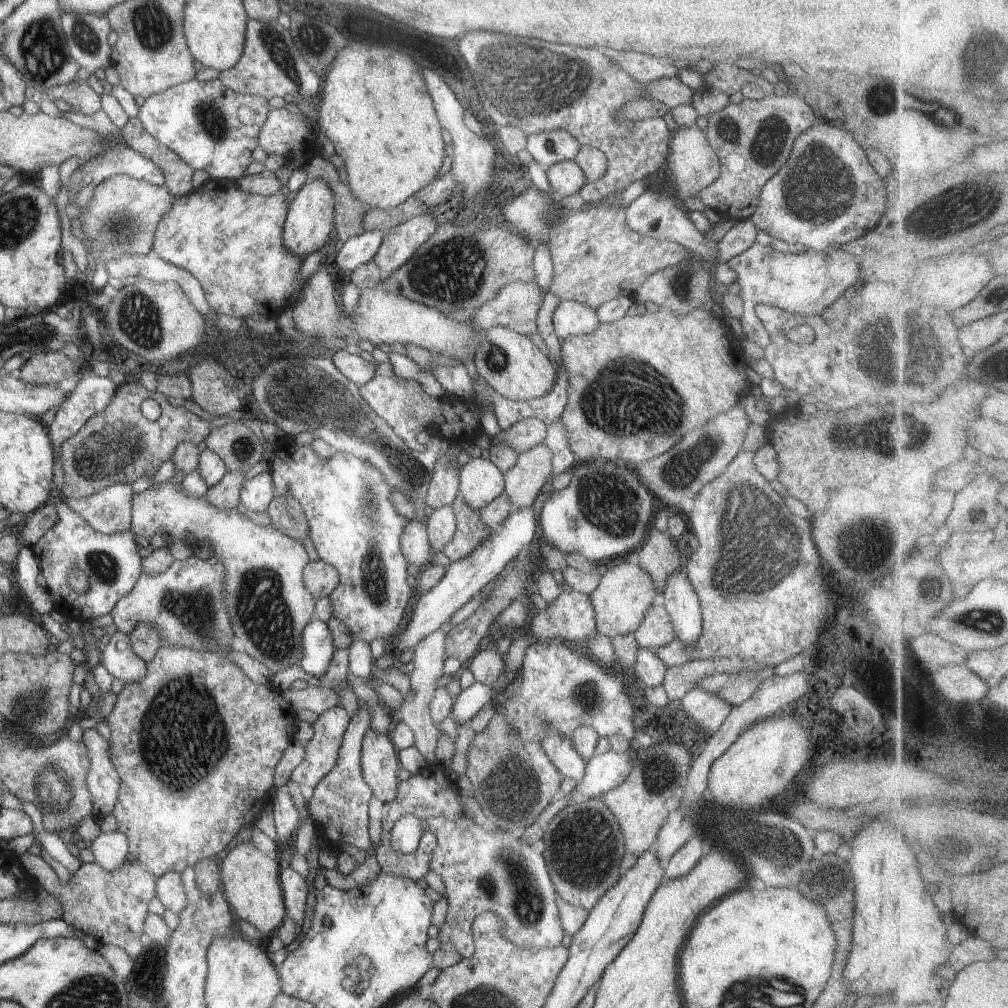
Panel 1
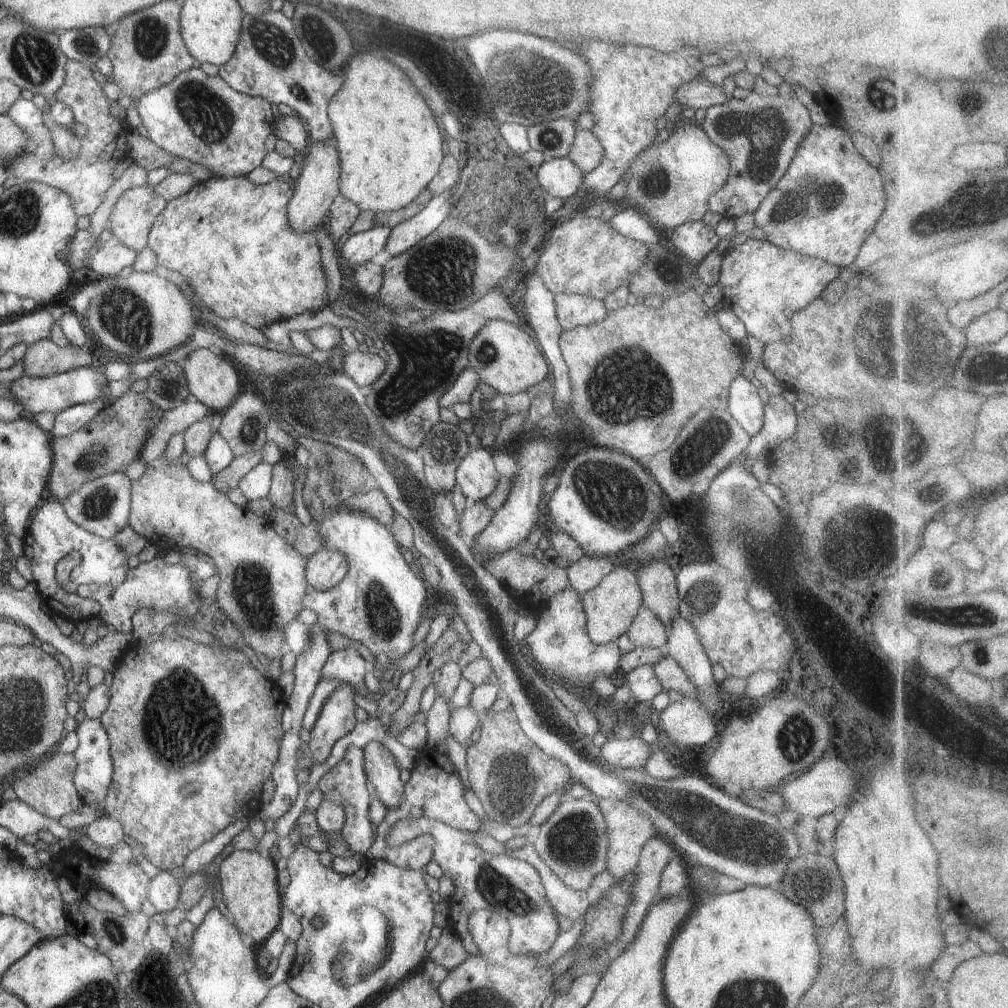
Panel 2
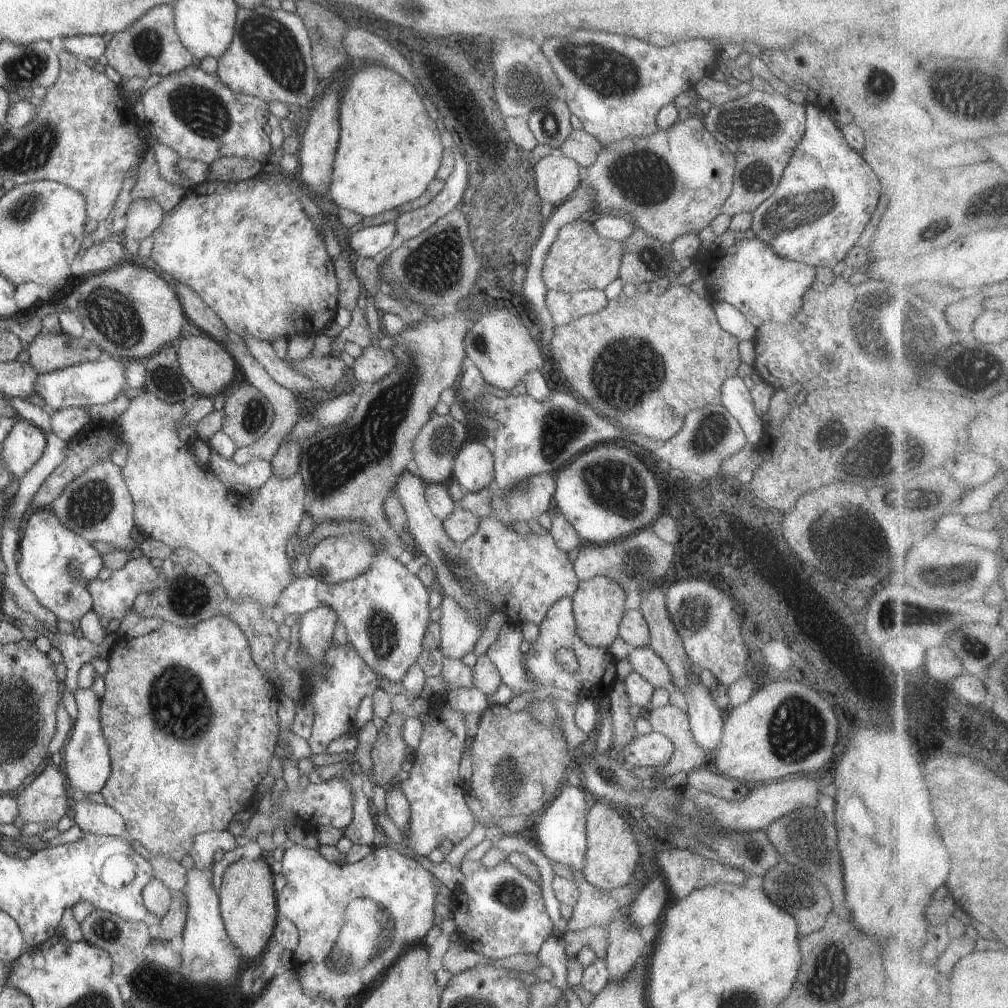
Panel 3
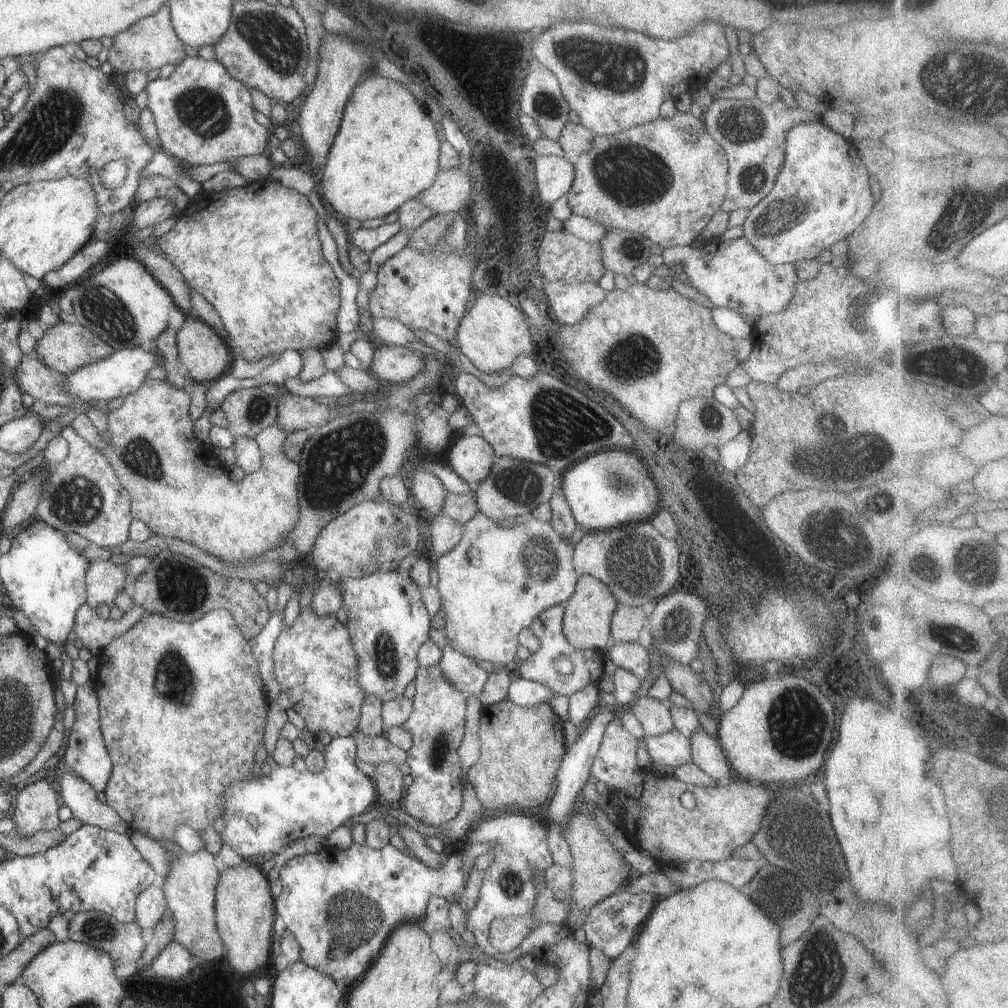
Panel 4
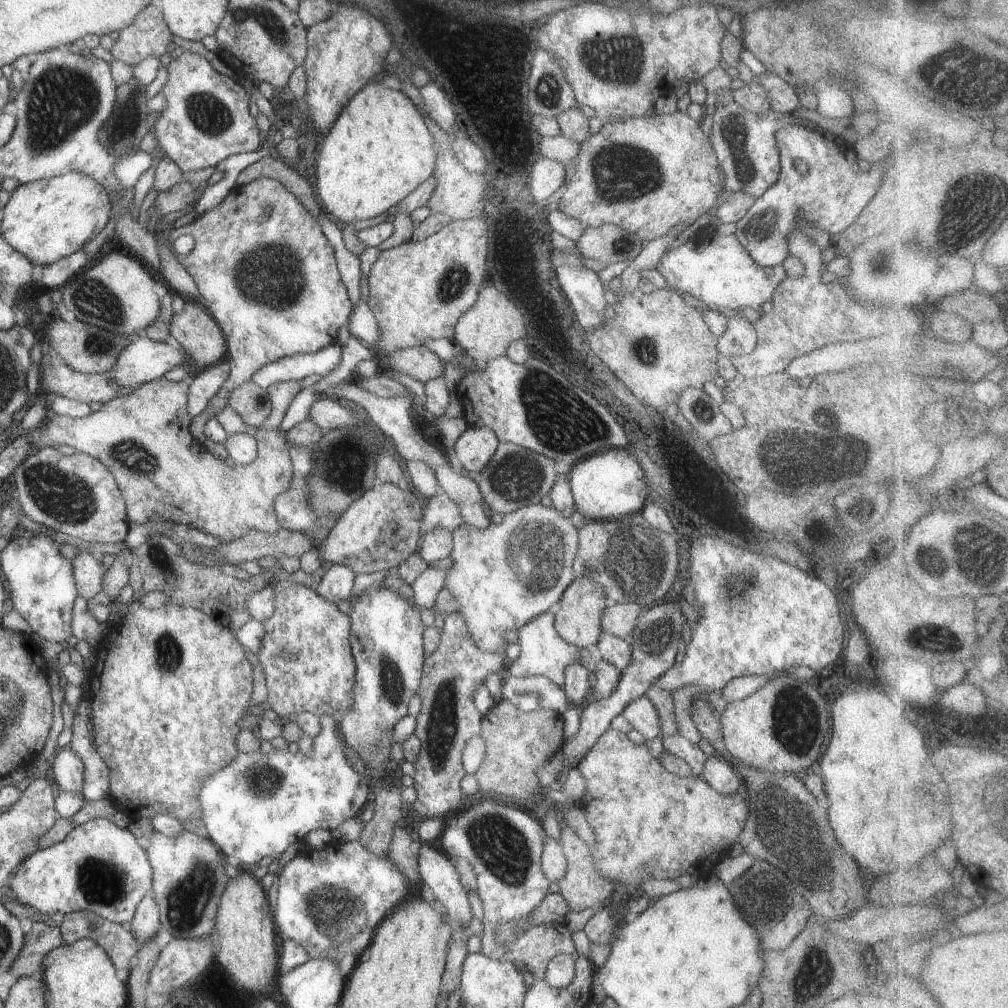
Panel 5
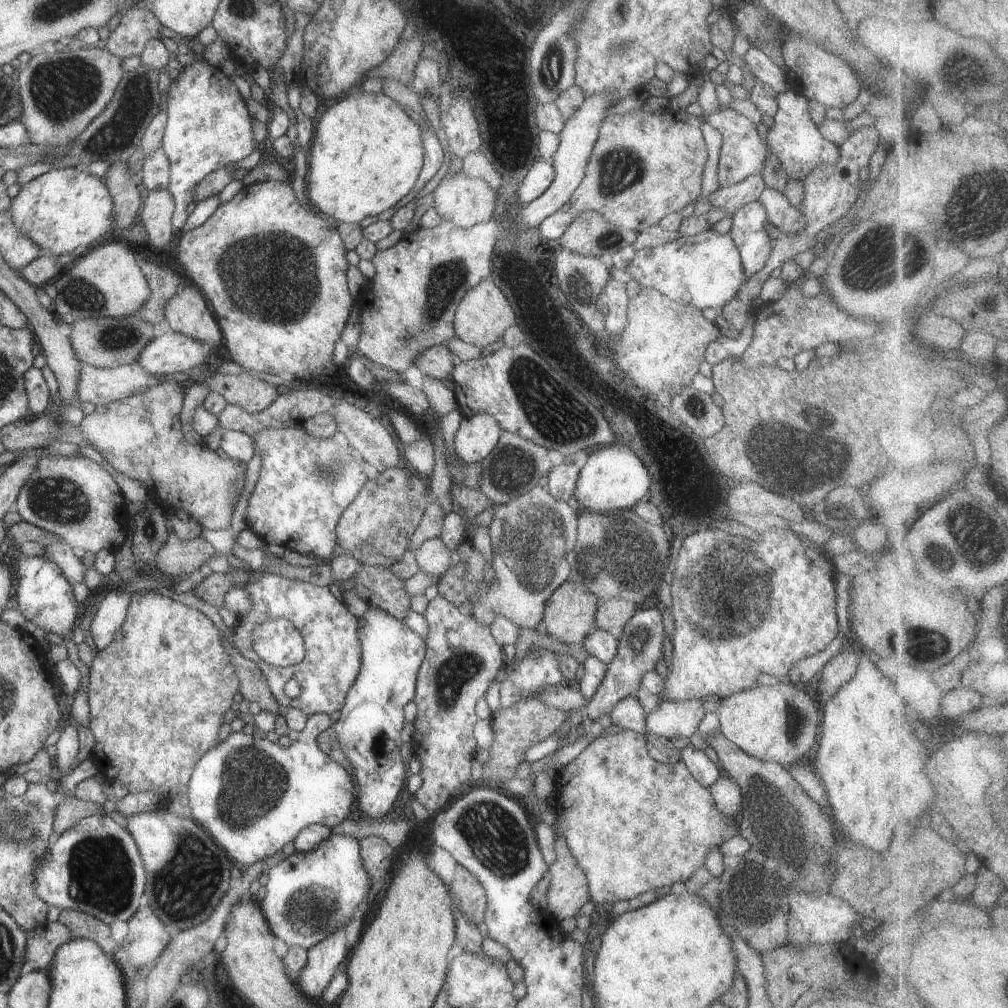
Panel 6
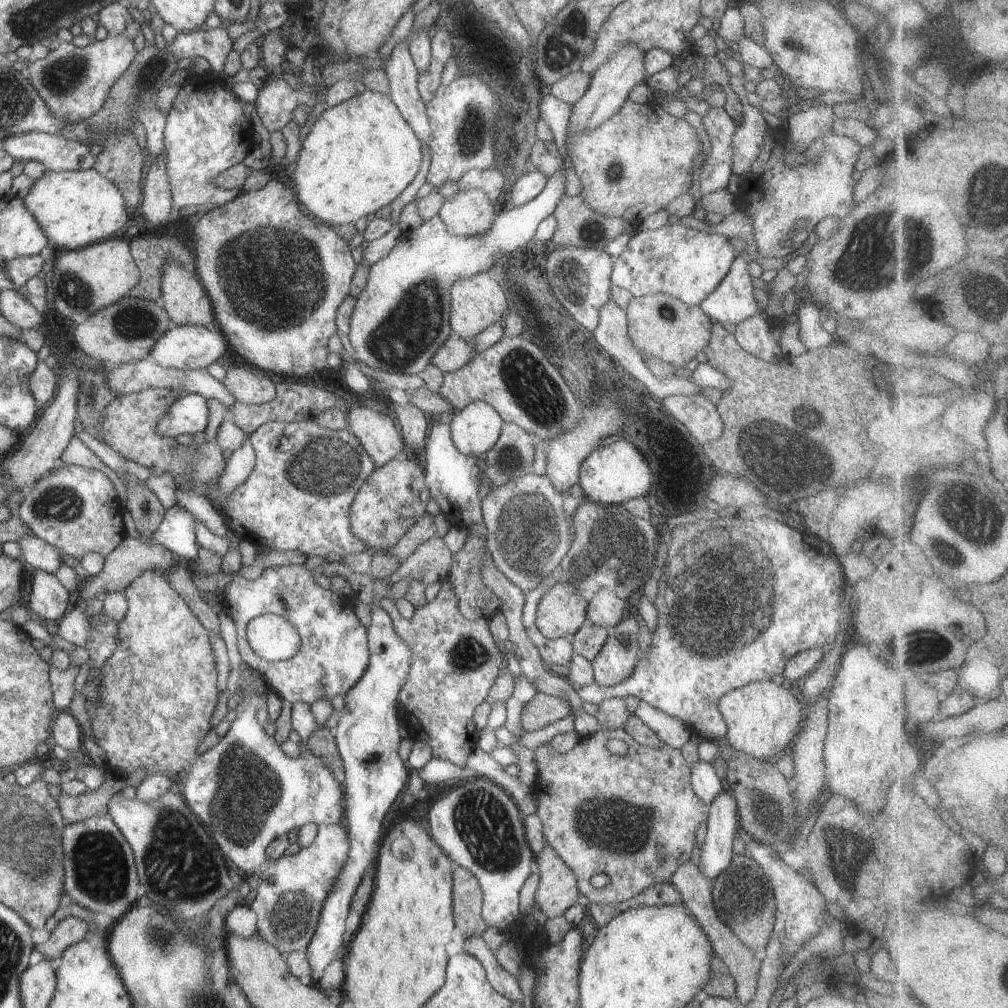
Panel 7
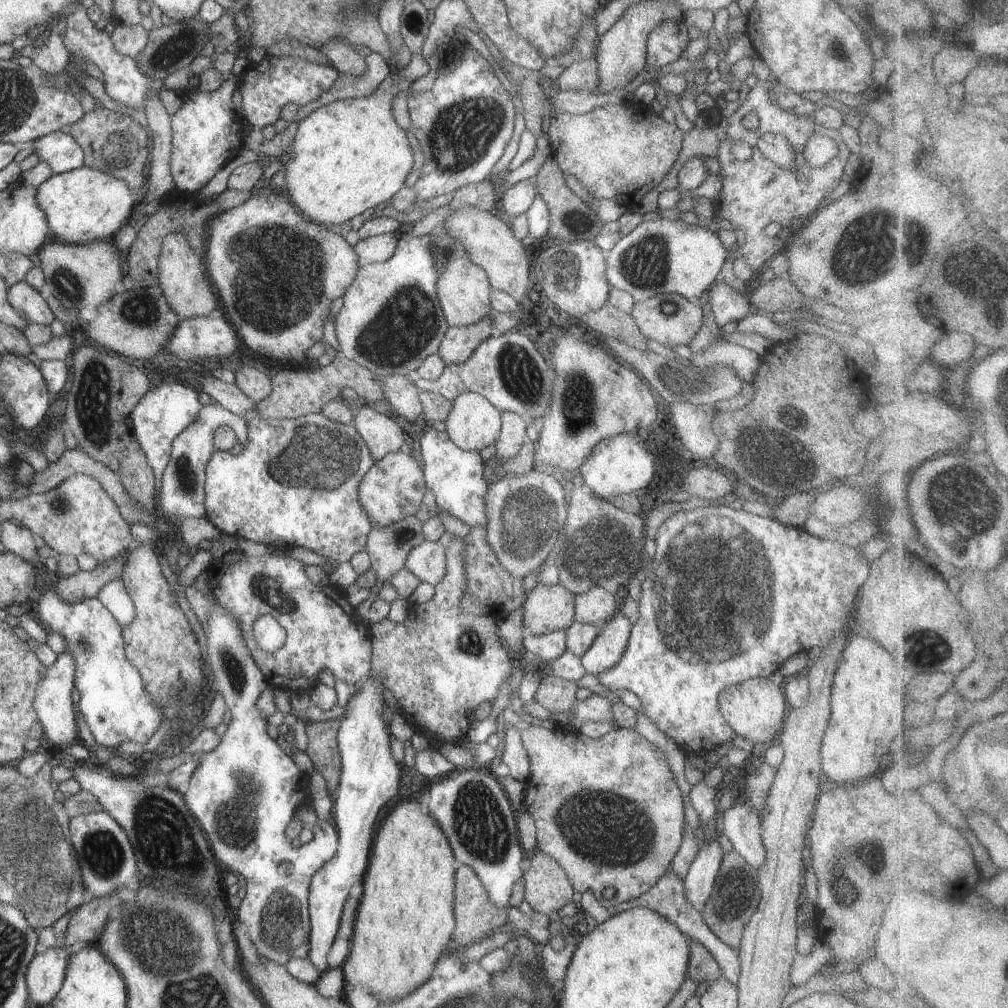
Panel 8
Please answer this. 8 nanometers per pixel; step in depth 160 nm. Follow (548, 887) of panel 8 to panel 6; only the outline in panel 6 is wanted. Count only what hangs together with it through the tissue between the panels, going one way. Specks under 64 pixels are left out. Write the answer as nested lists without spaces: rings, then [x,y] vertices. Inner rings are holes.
[[[557,835],[555,849],[557,859],[549,866],[551,883],[544,911],[563,921],[565,918],[575,917],[580,908],[592,900],[587,876],[562,835]]]

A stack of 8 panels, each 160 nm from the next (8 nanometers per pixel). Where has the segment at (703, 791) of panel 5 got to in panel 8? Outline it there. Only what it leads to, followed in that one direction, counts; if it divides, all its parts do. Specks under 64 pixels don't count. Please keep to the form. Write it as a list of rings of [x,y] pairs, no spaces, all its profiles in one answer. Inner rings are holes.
[[[532,725],[530,728],[521,731],[521,739],[529,756],[530,776],[525,783],[524,790],[524,810],[528,810],[532,814],[533,819],[536,820],[536,834],[537,836],[537,851],[545,852],[549,857],[552,857],[568,875],[572,886],[576,892],[586,892],[591,890],[598,902],[606,908],[618,906],[620,903],[626,902],[630,899],[638,898],[645,892],[648,892],[659,880],[661,876],[670,872],[671,863],[682,844],[682,832],[684,832],[685,813],[684,800],[682,799],[682,792],[678,788],[674,772],[668,765],[666,755],[654,743],[651,743],[643,737],[640,733],[629,731],[620,727],[614,728],[597,739],[591,739],[584,736],[578,730],[566,729],[560,727],[559,730],[550,730],[548,728]],[[614,826],[616,834],[614,834]],[[598,838],[610,838],[604,844],[598,846]],[[604,888],[614,888],[614,897],[610,900],[604,898],[602,890]]]

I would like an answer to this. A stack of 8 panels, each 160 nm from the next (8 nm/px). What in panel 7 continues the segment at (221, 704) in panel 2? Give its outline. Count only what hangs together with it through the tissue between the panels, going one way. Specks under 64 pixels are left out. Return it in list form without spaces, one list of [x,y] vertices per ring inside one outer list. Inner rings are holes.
[[[146,571],[139,577],[136,577],[128,588],[125,588],[124,595],[128,601],[126,616],[118,623],[117,643],[114,652],[104,661],[103,669],[99,672],[99,699],[97,703],[94,701],[86,701],[86,710],[90,717],[90,724],[94,730],[96,742],[106,754],[106,764],[115,771],[122,771],[129,776],[136,772],[138,768],[144,768],[148,775],[164,775],[172,774],[177,778],[186,778],[186,770],[190,768],[192,760],[198,756],[198,746],[202,744],[204,736],[213,728],[210,724],[210,718],[216,710],[218,704],[218,695],[220,690],[216,685],[218,675],[216,671],[216,658],[214,650],[210,643],[208,631],[205,626],[194,616],[190,607],[184,602],[184,599],[172,588],[172,585],[164,577],[164,574],[156,571]]]

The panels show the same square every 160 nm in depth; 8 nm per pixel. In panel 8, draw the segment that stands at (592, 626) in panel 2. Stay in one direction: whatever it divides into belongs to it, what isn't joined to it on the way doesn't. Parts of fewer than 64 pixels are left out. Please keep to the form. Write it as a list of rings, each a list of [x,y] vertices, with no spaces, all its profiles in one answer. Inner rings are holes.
[[[538,583],[523,602],[526,631],[533,635],[566,631],[575,620],[575,595],[560,584]]]

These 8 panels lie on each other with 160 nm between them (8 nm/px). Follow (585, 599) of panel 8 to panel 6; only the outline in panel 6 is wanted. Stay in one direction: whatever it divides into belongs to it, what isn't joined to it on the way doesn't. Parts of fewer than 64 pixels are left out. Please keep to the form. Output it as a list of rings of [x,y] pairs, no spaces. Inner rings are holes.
[[[603,598],[595,614],[595,628],[618,634],[637,612],[637,605],[619,598]]]

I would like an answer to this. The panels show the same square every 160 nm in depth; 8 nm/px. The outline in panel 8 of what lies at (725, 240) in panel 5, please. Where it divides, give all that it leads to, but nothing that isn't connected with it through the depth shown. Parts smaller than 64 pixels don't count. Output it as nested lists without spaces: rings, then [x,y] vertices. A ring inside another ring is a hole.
[[[662,217],[660,220],[656,221],[642,221],[636,228],[632,229],[632,232],[625,231],[620,241],[612,248],[611,251],[606,253],[605,263],[607,267],[605,277],[607,278],[610,286],[612,286],[612,290],[626,291],[628,294],[632,295],[632,298],[635,301],[645,301],[656,295],[676,293],[677,295],[683,296],[684,298],[691,300],[693,303],[698,304],[700,296],[702,296],[706,290],[709,290],[715,282],[719,281],[718,274],[722,272],[723,266],[727,262],[726,256],[728,256],[728,252],[724,249],[717,233],[710,231],[706,227],[701,227],[699,224],[691,225],[682,219],[670,220]]]

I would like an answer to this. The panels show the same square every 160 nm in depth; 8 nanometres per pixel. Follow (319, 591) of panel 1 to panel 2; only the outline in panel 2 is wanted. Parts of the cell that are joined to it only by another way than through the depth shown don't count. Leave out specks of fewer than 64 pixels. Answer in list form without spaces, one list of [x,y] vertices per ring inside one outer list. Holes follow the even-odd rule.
[[[322,547],[308,557],[305,577],[310,587],[327,591],[346,576],[347,570],[348,561],[344,554]]]

